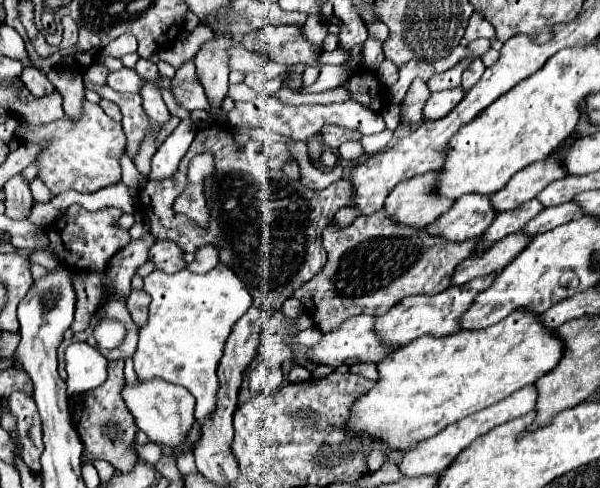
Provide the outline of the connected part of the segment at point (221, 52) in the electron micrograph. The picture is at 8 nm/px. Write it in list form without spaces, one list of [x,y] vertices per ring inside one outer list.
[[[215,36],[215,40],[207,42],[195,56],[197,76],[205,88],[207,100],[211,106],[221,106],[223,98],[229,90],[229,66],[227,66],[227,48],[231,46],[231,40],[225,36]]]

